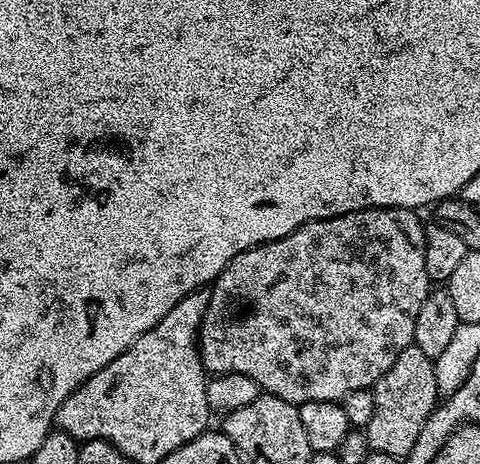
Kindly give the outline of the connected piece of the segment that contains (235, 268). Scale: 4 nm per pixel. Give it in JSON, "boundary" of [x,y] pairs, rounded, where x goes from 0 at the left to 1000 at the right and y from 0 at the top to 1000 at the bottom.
{"boundary":[[[773,446],[771,450],[754,450],[738,459],[721,459],[704,468],[688,468],[685,472],[656,472],[652,481],[633,481],[613,502],[604,502],[596,511],[588,511],[569,524],[548,524],[542,532],[525,532],[517,541],[496,545],[496,554],[488,554],[479,563],[479,571],[471,571],[471,580],[460,588],[450,608],[438,619],[438,657],[429,657],[429,675],[417,694],[417,726],[413,746],[417,750],[417,776],[425,789],[427,802],[435,810],[469,808],[471,804],[504,804],[513,813],[521,813],[521,821],[529,821],[544,845],[569,851],[571,856],[588,856],[588,864],[598,869],[615,869],[619,873],[638,864],[702,864],[723,862],[723,851],[733,851],[740,843],[765,845],[781,834],[785,821],[804,804],[804,795],[813,795],[813,787],[821,787],[821,778],[829,778],[829,761],[838,761],[838,752],[860,746],[858,728],[863,726],[863,692],[871,683],[871,666],[879,666],[879,649],[888,649],[896,625],[896,603],[888,588],[888,545],[883,543],[883,500],[885,483],[875,483],[875,472],[865,453],[846,446]]]}

